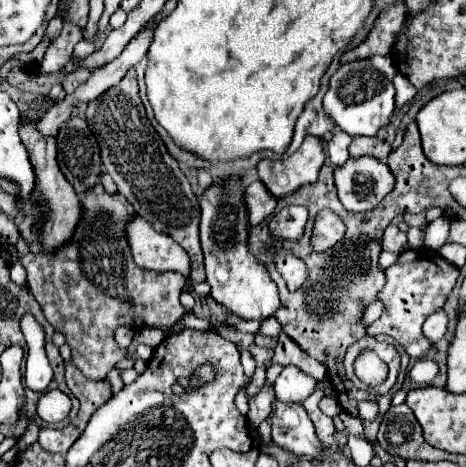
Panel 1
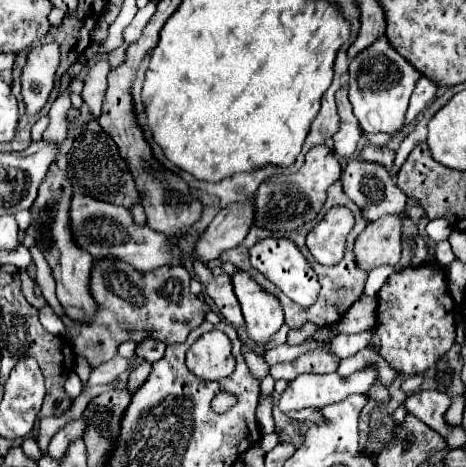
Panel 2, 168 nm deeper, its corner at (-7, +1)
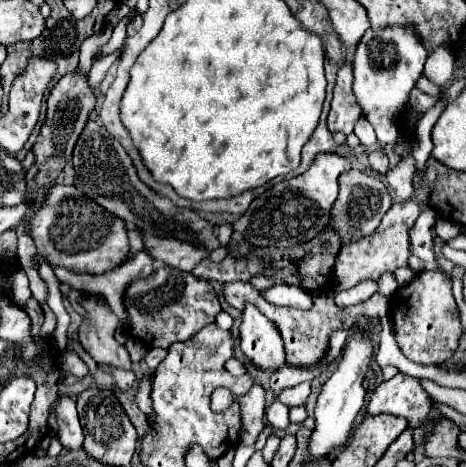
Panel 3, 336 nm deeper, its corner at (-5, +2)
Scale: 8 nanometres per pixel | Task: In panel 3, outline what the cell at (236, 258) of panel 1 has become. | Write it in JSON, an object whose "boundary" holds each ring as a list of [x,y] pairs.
{"boundary":[[[255,306],[243,310],[239,346],[255,368],[279,370],[285,364],[285,350],[279,330]]]}

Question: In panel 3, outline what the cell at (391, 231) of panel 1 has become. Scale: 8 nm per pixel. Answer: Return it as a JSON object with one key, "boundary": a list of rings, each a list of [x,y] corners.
{"boundary":[[[415,198],[403,202],[403,204],[393,204],[381,226],[369,236],[363,238],[361,242],[351,242],[341,248],[337,260],[335,260],[335,290],[347,290],[357,286],[363,280],[379,280],[381,274],[393,272],[399,266],[407,266],[409,260],[409,230],[413,228],[415,220],[421,214],[421,206]]]}

